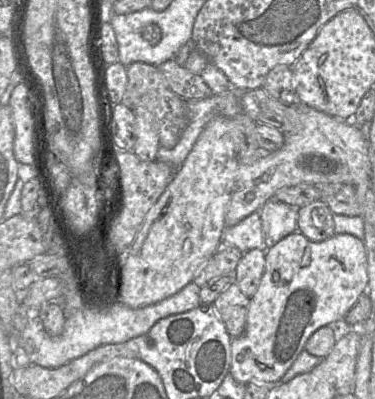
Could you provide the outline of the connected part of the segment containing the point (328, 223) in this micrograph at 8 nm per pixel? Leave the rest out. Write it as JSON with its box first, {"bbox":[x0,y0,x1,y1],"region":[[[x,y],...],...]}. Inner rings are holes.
{"bbox":[297,201,336,241],"region":[[[313,201],[299,208],[297,231],[310,241],[324,241],[336,234],[333,215],[326,202]]]}

